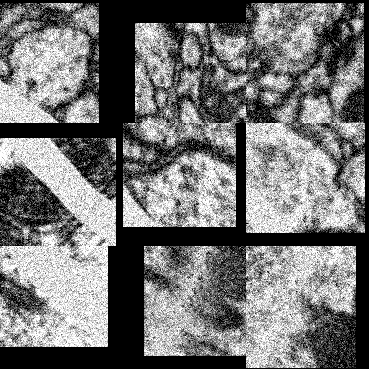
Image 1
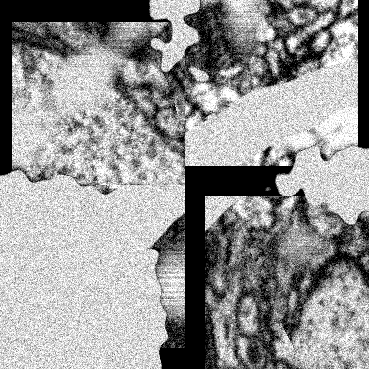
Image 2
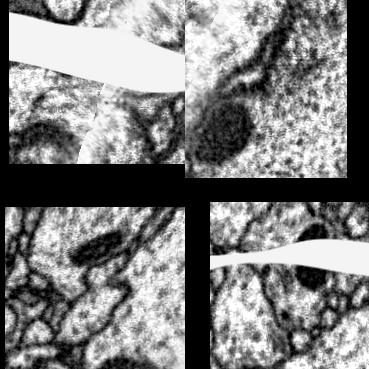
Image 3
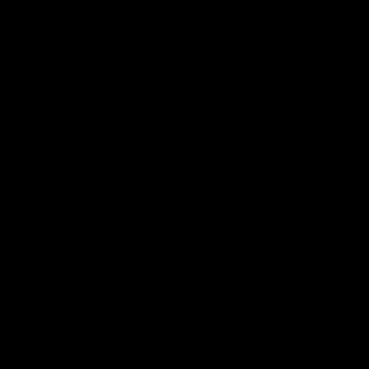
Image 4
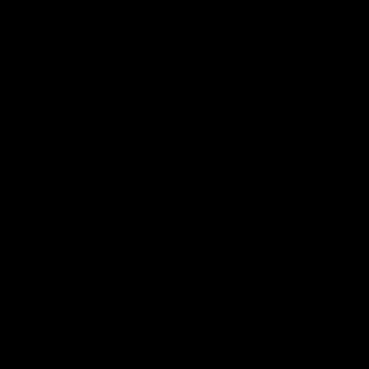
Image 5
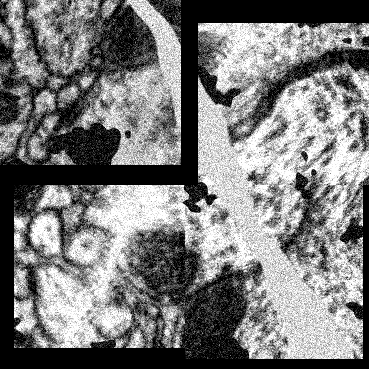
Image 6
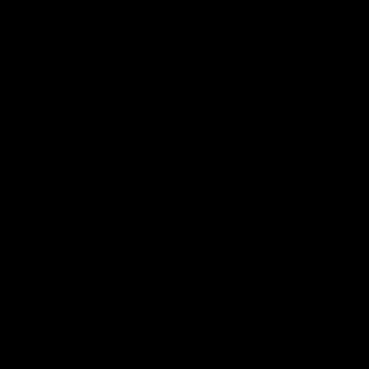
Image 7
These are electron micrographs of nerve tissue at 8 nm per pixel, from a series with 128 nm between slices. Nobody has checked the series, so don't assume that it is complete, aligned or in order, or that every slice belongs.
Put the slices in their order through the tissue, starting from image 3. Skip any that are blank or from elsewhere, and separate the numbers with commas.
3, 6, 1, 2

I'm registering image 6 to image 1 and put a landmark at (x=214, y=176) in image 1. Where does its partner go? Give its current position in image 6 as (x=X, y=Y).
(x=327, y=74)

